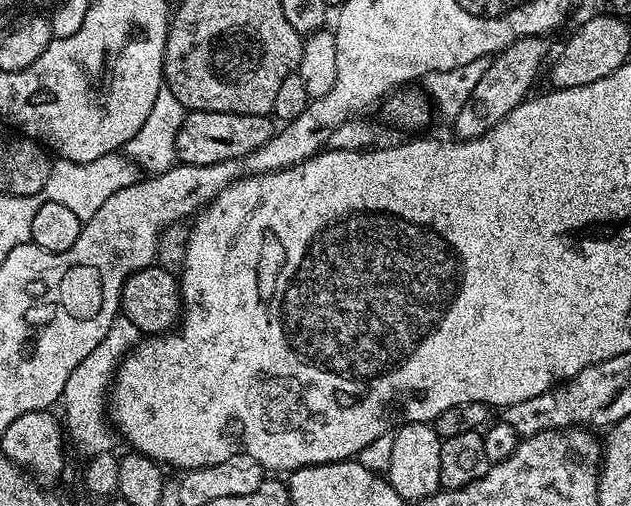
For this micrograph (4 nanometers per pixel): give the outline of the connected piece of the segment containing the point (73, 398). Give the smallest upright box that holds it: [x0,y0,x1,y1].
[61,315,140,460]

